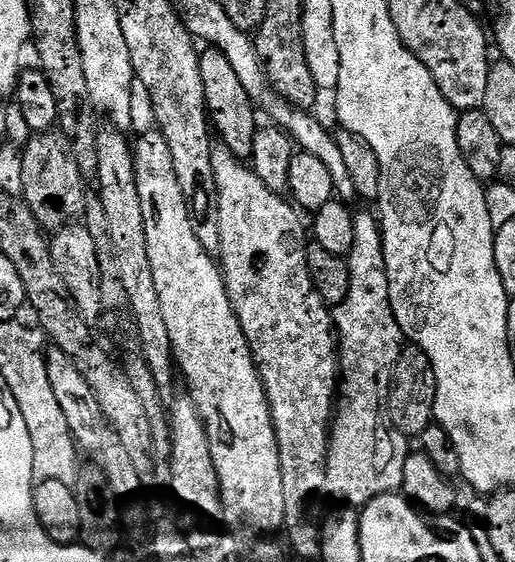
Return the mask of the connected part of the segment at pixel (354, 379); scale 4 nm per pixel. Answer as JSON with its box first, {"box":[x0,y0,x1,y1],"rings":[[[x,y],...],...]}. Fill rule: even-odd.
{"box":[325,212,411,506],"rings":[[[369,212],[359,216],[359,239],[347,257],[351,290],[347,290],[344,305],[332,309],[339,341],[339,368],[343,373],[343,399],[336,405],[329,434],[325,491],[349,506],[364,506],[377,496],[400,493],[403,462],[411,451],[410,445],[405,445],[406,437],[395,434],[389,423],[389,380],[406,338],[391,310],[381,225],[378,217]]]}

